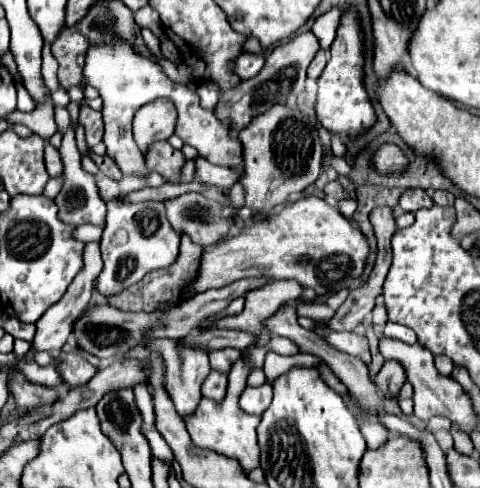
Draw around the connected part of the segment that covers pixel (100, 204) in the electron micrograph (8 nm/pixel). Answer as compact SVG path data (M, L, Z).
M54 105L54 119L56 119L56 125L58 125L58 133L62 133L62 145L60 145L60 157L62 157L62 163L64 163L64 183L62 183L62 189L60 193L54 197L54 203L58 205L58 217L68 223L68 225L98 225L98 227L104 227L106 225L106 203L102 201L102 197L98 195L98 179L96 175L88 173L82 169L82 163L80 163L80 157L82 153L78 151L76 147L76 139L74 139L74 125L72 125L72 119L70 119L70 113L68 109L64 107L56 107Z

